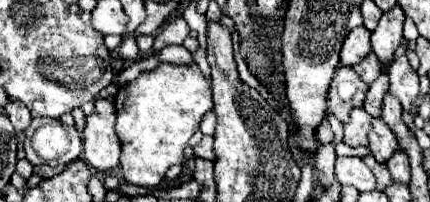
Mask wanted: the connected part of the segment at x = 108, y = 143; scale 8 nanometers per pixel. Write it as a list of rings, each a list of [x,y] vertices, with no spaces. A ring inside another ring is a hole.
[[[97,99],[93,115],[87,117],[87,127],[81,133],[83,137],[83,159],[87,163],[107,173],[119,167],[121,145],[115,133],[115,103],[109,99]]]

